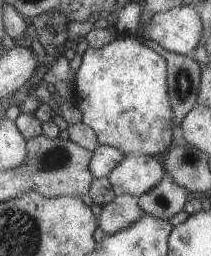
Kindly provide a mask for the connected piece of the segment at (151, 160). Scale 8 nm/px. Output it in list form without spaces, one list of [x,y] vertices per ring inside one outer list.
[[[130,153],[113,167],[113,173],[108,178],[113,184],[115,196],[129,194],[138,198],[149,193],[149,189],[153,189],[164,174],[163,166],[152,155]]]

